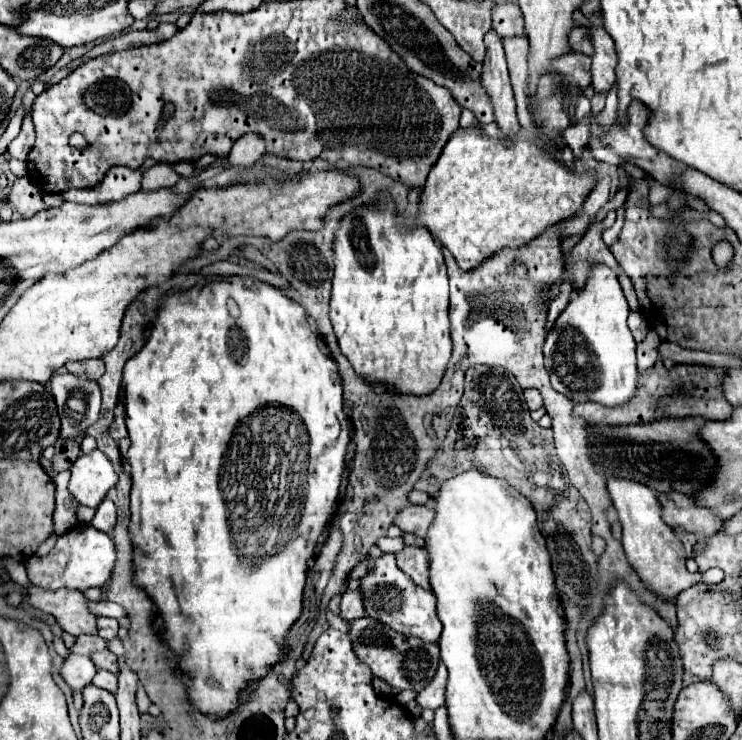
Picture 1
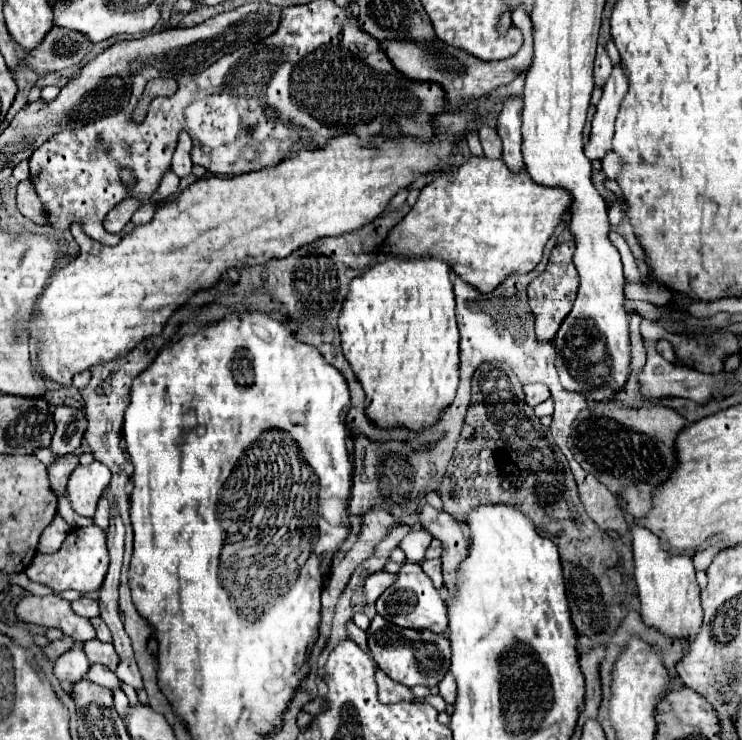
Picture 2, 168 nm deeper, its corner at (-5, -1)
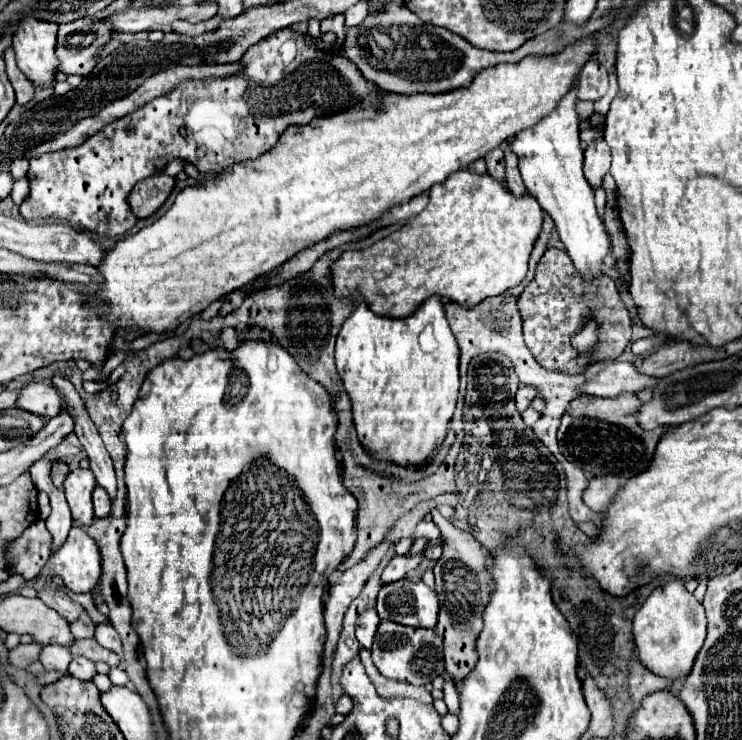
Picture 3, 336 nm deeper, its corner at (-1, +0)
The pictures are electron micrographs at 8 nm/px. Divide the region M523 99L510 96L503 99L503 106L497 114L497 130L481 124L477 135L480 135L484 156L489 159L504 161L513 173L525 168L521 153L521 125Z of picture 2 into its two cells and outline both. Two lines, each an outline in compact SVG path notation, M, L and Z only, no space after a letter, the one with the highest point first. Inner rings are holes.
M510 96L503 99L503 106L497 114L497 133L503 145L502 161L513 173L525 168L521 153L521 125L523 99Z
M481 124L477 135L480 135L481 146L484 156L489 159L500 159L503 154L503 145L498 136L497 130L489 125Z

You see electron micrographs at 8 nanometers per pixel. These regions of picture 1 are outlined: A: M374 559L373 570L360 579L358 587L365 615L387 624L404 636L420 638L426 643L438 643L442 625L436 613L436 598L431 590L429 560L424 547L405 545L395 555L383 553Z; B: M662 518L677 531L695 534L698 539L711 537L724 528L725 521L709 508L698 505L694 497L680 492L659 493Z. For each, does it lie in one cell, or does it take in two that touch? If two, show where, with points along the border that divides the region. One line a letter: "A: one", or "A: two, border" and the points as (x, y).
A: two, border (395, 555), (396, 565), (416, 584), (430, 590)
B: one

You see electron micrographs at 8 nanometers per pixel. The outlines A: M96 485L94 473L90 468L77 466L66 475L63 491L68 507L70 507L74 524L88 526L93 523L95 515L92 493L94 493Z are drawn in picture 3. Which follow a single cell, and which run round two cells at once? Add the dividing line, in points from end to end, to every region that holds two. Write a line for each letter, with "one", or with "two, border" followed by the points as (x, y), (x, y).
A: one

